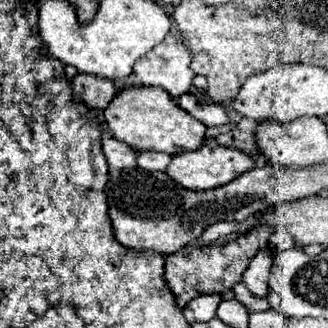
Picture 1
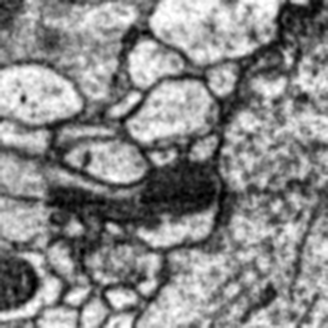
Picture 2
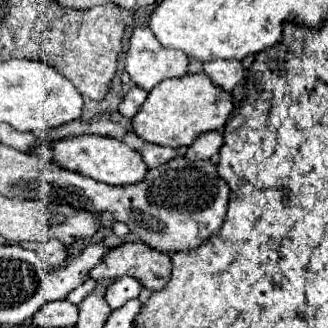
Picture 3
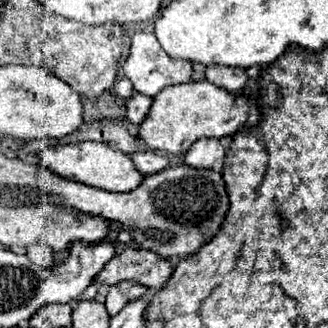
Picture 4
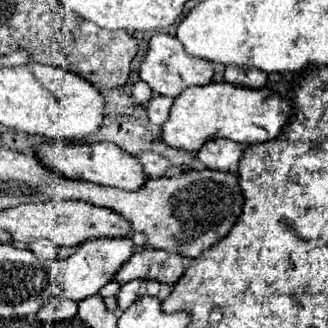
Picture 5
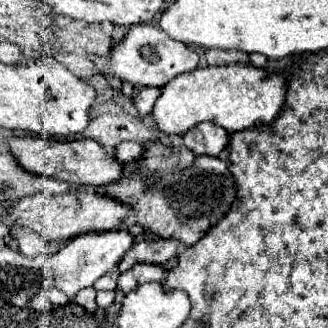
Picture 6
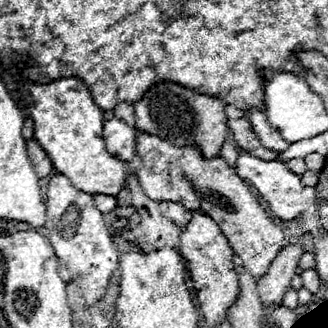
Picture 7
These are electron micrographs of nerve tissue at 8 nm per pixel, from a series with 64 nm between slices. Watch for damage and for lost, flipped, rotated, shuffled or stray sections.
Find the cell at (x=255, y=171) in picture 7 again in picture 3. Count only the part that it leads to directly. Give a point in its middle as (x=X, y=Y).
(x=7, y=285)

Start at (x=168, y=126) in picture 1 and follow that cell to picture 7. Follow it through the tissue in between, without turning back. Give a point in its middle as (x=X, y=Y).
(x=68, y=123)

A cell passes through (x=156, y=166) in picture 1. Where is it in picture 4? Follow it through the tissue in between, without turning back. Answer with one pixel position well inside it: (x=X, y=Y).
(x=148, y=163)

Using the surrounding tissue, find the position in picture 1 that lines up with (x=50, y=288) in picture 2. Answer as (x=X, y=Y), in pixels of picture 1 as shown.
(x=275, y=289)

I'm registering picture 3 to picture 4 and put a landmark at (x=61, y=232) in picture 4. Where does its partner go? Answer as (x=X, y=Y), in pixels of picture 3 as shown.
(x=62, y=225)

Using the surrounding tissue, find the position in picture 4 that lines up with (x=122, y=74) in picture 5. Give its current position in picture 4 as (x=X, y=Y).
(x=105, y=74)

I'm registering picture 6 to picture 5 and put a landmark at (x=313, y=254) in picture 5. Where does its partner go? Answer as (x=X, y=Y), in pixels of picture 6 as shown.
(x=304, y=236)

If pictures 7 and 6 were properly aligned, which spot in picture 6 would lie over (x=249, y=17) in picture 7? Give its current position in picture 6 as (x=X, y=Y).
(x=260, y=304)

